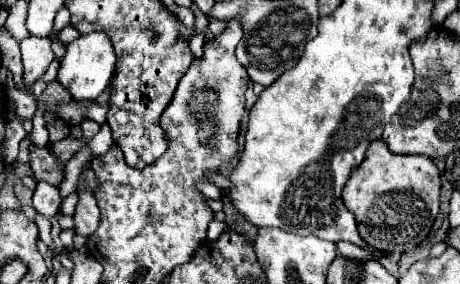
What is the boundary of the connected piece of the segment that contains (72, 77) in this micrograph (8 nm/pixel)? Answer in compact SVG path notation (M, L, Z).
M101 31L81 35L73 43L67 45L67 53L59 63L55 81L67 87L67 91L71 93L75 101L95 101L109 87L109 79L113 77L115 59L117 57L115 57L113 45L109 43L109 37L105 37Z

